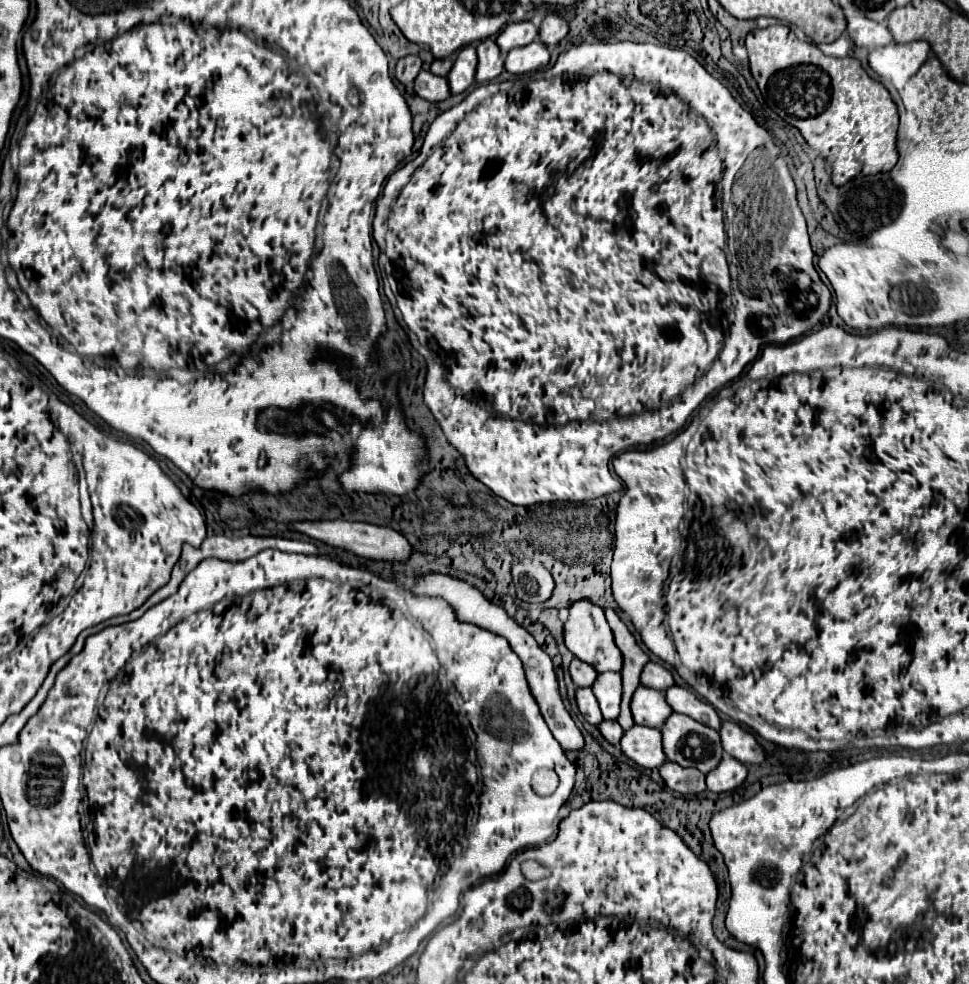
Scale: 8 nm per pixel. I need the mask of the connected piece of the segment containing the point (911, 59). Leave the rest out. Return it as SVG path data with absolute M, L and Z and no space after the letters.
M913 41L905 45L889 43L869 53L869 65L879 77L889 79L897 89L903 89L903 85L929 59L929 55L931 47L925 41Z

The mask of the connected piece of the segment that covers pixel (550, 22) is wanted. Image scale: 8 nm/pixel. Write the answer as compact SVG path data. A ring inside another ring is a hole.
M547 15L539 27L539 39L549 47L555 47L561 39L565 39L567 33L569 23L559 15Z

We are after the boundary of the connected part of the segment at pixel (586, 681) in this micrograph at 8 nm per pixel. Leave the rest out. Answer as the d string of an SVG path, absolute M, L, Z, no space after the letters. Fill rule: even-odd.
M573 659L569 671L571 671L571 677L577 687L593 687L593 683L597 679L597 671L579 659Z

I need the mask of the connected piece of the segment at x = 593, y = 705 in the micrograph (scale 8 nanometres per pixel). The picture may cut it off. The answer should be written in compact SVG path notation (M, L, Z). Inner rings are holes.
M577 689L577 705L579 705L579 711L581 715L587 719L587 723L591 725L599 725L603 715L601 715L601 709L599 709L599 703L593 695L591 689Z

